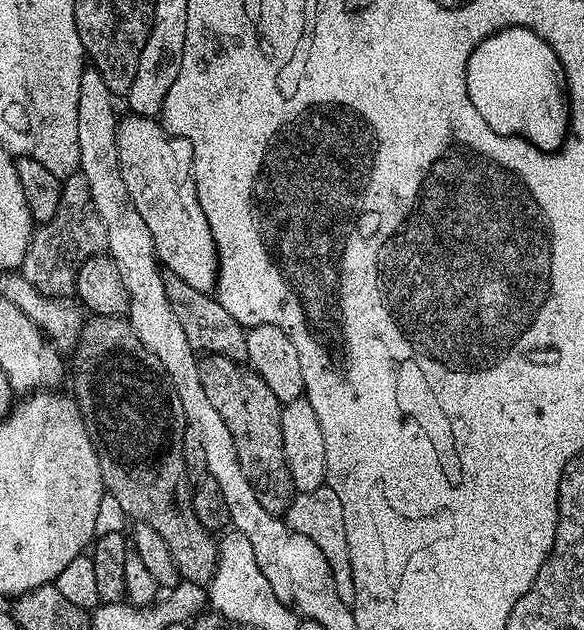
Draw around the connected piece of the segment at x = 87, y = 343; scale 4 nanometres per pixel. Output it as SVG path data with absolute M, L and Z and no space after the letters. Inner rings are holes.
M91 315L82 325L78 346L73 349L74 389L72 395L84 418L88 438L96 450L96 458L102 475L102 487L120 502L125 515L131 521L143 520L164 538L172 554L178 575L187 585L209 585L218 561L218 540L196 518L189 506L174 504L178 483L184 480L182 466L182 435L188 425L178 395L166 379L166 373L158 365L158 359L136 338L129 319L117 316Z

